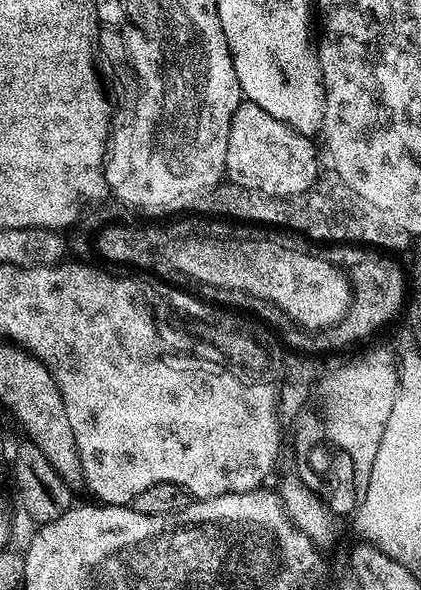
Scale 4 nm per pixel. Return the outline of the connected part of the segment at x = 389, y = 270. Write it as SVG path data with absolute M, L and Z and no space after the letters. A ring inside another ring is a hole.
M390 257L363 258L352 270L349 270L352 300L342 319L333 326L326 327L325 332L319 335L319 346L323 350L339 350L350 342L359 342L370 334L375 334L386 322L395 318L395 313L402 311L403 302L403 278L405 282L405 270L395 262L390 262Z

